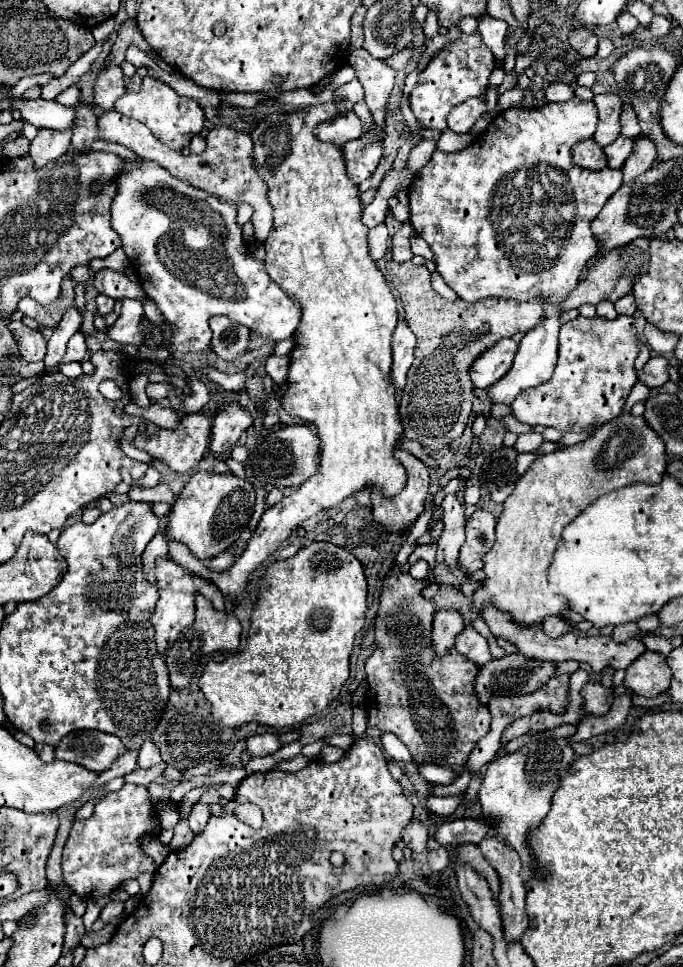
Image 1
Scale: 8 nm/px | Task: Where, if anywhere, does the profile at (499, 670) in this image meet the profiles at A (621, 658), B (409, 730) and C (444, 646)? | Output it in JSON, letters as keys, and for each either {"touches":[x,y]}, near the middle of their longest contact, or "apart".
{"A":{"touches":[535,658]},"B":{"touches":[475,690]},"C":"apart"}

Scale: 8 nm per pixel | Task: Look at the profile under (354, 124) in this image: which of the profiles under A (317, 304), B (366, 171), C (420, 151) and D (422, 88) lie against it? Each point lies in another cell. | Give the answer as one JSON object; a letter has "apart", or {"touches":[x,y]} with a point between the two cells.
{"A":{"touches":[320,139]},"B":{"touches":[350,140]},"C":"apart","D":"apart"}

